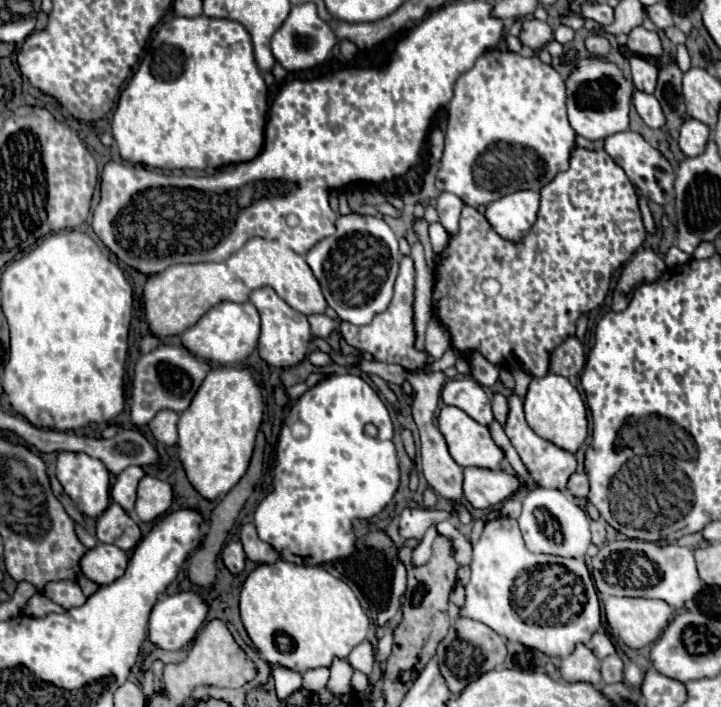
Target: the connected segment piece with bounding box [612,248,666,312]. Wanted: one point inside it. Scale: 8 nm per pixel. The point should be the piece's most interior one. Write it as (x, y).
(645, 266)

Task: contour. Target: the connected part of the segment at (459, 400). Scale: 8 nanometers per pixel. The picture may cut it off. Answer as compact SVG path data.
M472 378L448 380L442 388L440 398L444 404L450 404L450 406L464 410L470 418L474 418L480 424L488 426L494 420L490 398L484 394L480 384Z

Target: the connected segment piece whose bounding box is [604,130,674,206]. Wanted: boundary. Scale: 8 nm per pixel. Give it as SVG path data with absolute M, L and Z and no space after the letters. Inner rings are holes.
M624 130L624 132L606 136L604 150L618 166L622 166L622 170L626 170L626 176L630 178L630 182L636 184L644 196L648 196L660 206L666 206L674 200L674 170L670 168L668 160L656 148L652 148L638 132Z

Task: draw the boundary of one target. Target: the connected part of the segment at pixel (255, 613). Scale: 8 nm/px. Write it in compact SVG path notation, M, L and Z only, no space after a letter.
M282 558L274 564L260 564L248 574L240 594L240 616L250 640L270 664L280 664L300 674L312 668L330 666L334 656L346 658L350 650L366 638L370 628L368 616L346 582L334 578L320 566L288 564Z

